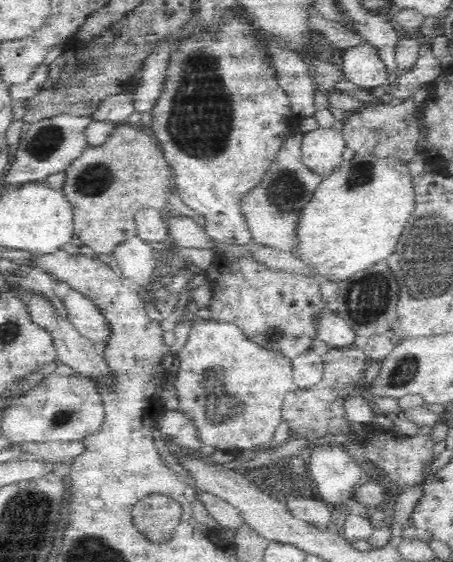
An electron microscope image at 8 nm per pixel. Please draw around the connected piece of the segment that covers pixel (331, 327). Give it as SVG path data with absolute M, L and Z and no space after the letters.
M326 311L318 319L318 323L319 339L330 348L348 350L361 343L357 334L348 326L348 322L335 311Z

